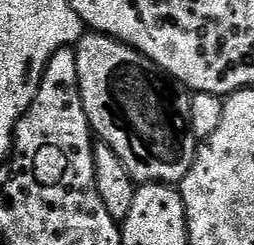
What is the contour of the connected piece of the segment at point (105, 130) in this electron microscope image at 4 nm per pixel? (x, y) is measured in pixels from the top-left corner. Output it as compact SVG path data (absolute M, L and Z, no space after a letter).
M91 31L89 34L83 35L77 41L76 51L78 54L78 77L80 78L80 94L84 102L84 114L90 123L90 131L101 143L112 146L112 150L116 150L116 155L120 157L120 162L124 162L124 166L128 166L128 174L132 174L132 178L139 185L144 184L168 184L177 185L188 174L188 170L192 166L192 162L198 153L200 141L196 138L196 134L192 134L192 110L190 109L191 93L183 84L171 78L163 68L156 66L144 54L140 54L132 46L128 46L124 42L120 42L116 38L106 36L103 32Z

